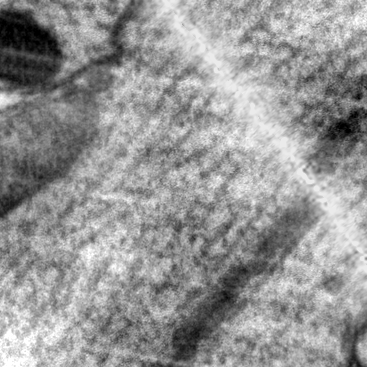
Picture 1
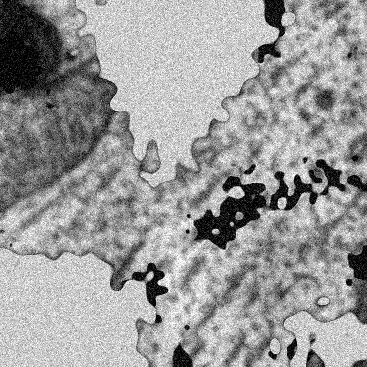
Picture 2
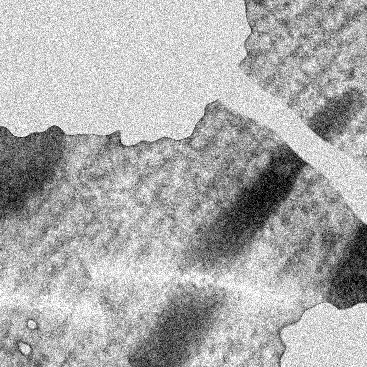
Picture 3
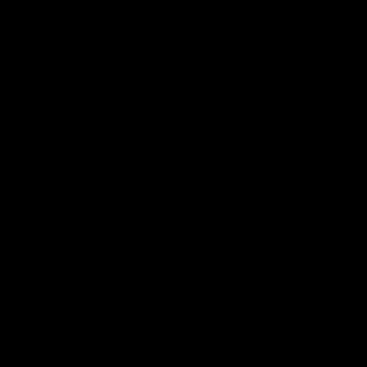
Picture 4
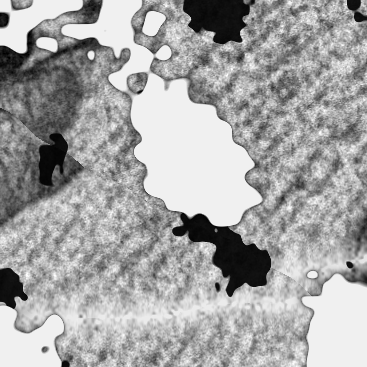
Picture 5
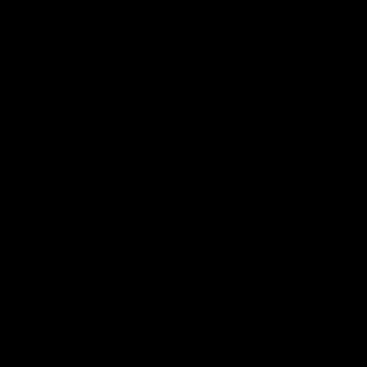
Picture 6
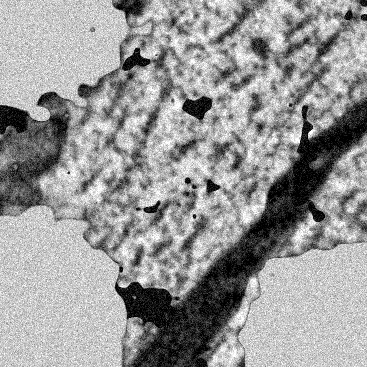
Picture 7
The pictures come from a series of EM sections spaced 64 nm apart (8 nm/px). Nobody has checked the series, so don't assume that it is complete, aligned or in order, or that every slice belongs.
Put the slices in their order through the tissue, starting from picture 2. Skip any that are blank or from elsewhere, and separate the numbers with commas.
2, 5, 1, 3, 7

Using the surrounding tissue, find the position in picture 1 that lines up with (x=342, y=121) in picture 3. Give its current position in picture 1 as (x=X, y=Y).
(x=347, y=143)

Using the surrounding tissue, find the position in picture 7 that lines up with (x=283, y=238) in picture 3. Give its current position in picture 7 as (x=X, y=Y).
(x=318, y=229)

